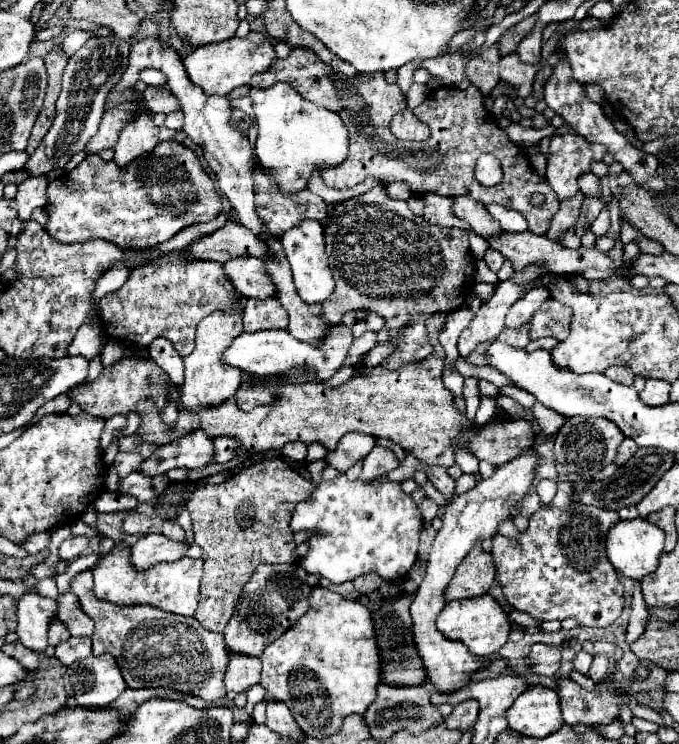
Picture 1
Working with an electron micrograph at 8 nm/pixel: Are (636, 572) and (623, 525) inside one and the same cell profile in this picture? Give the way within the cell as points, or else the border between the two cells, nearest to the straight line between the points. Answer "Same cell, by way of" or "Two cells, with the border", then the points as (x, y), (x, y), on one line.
Same cell, by way of (628, 549)

